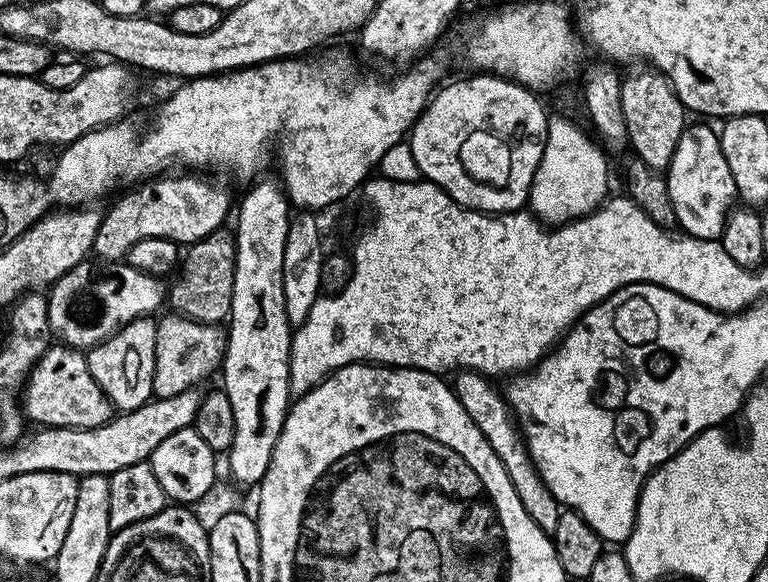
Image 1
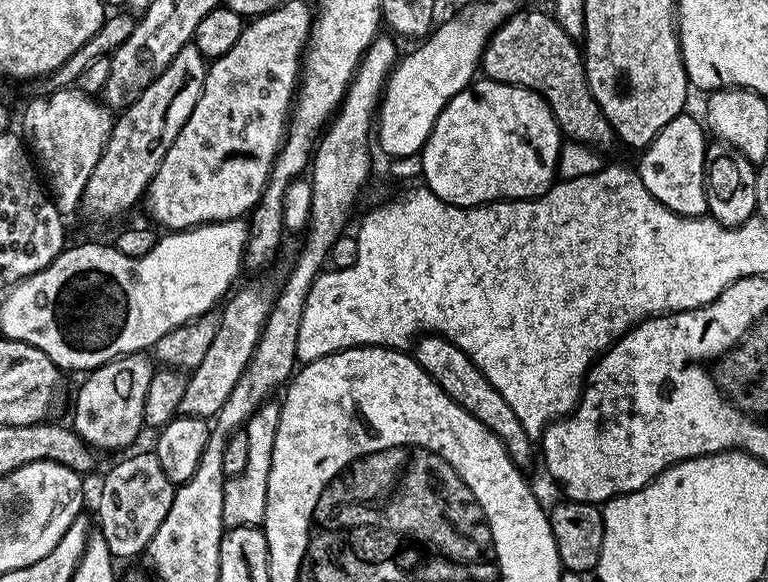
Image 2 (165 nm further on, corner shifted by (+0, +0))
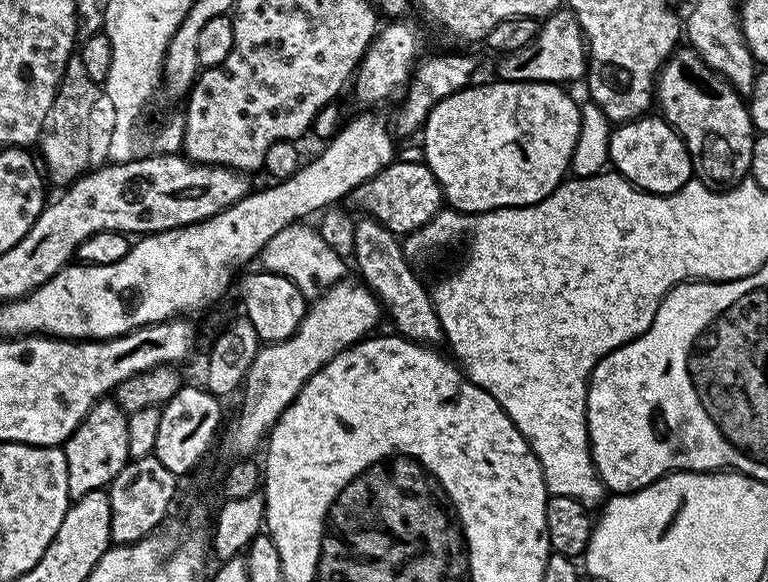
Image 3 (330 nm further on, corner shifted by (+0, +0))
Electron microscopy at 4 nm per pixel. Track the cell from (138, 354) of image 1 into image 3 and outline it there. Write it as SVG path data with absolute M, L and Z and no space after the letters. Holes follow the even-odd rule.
M105 398L88 411L86 418L70 434L70 438L65 440L63 445L64 457L66 458L66 470L68 471L68 494L72 500L82 498L82 494L90 494L99 488L107 489L112 483L112 479L122 470L122 466L127 464L130 457L128 455L128 413L120 408L115 399Z

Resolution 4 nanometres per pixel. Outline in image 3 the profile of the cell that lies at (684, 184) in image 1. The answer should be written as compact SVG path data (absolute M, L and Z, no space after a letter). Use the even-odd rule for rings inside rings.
M645 114L636 120L617 123L612 129L608 158L611 167L631 184L656 196L669 196L694 176L692 159L684 139L671 124L656 114Z

